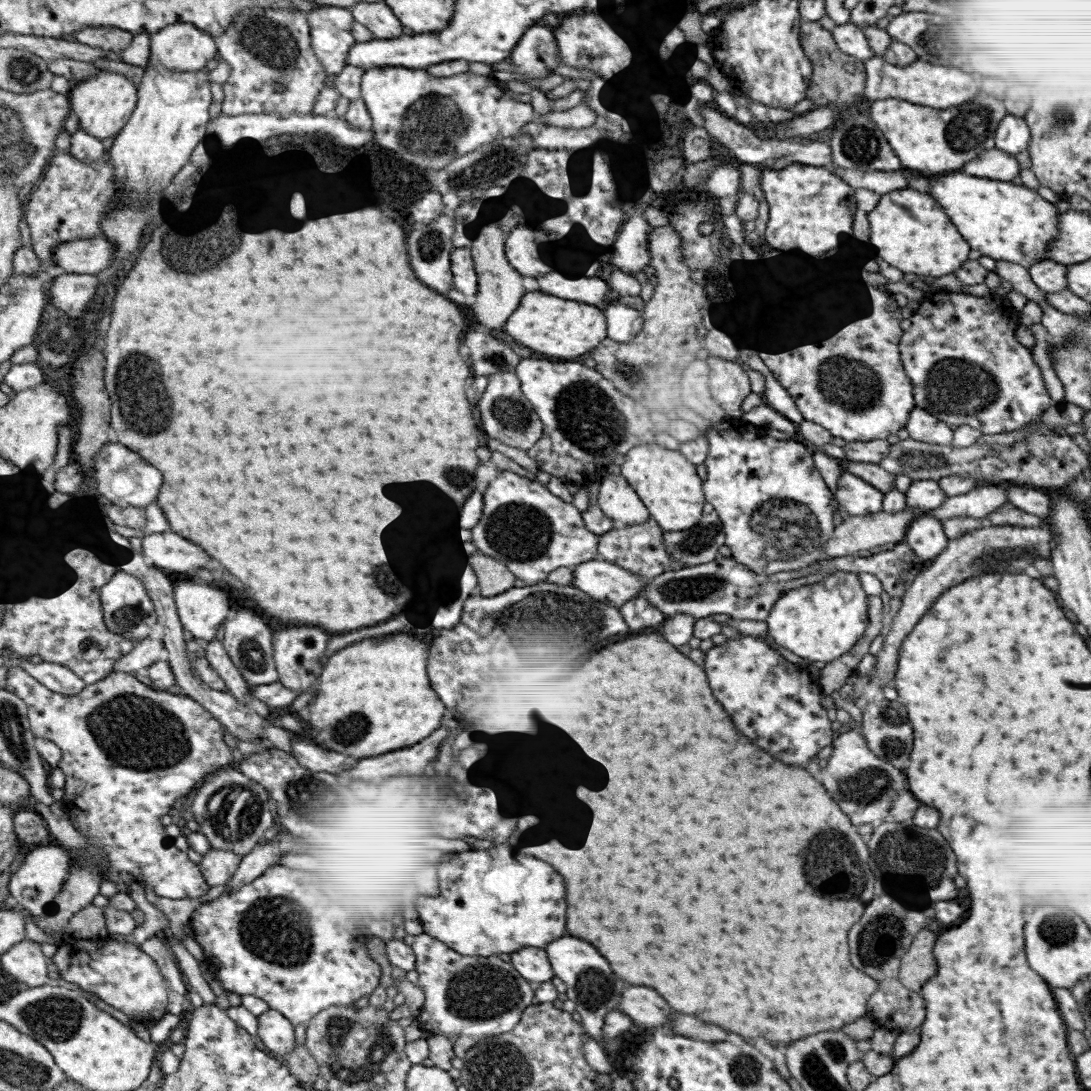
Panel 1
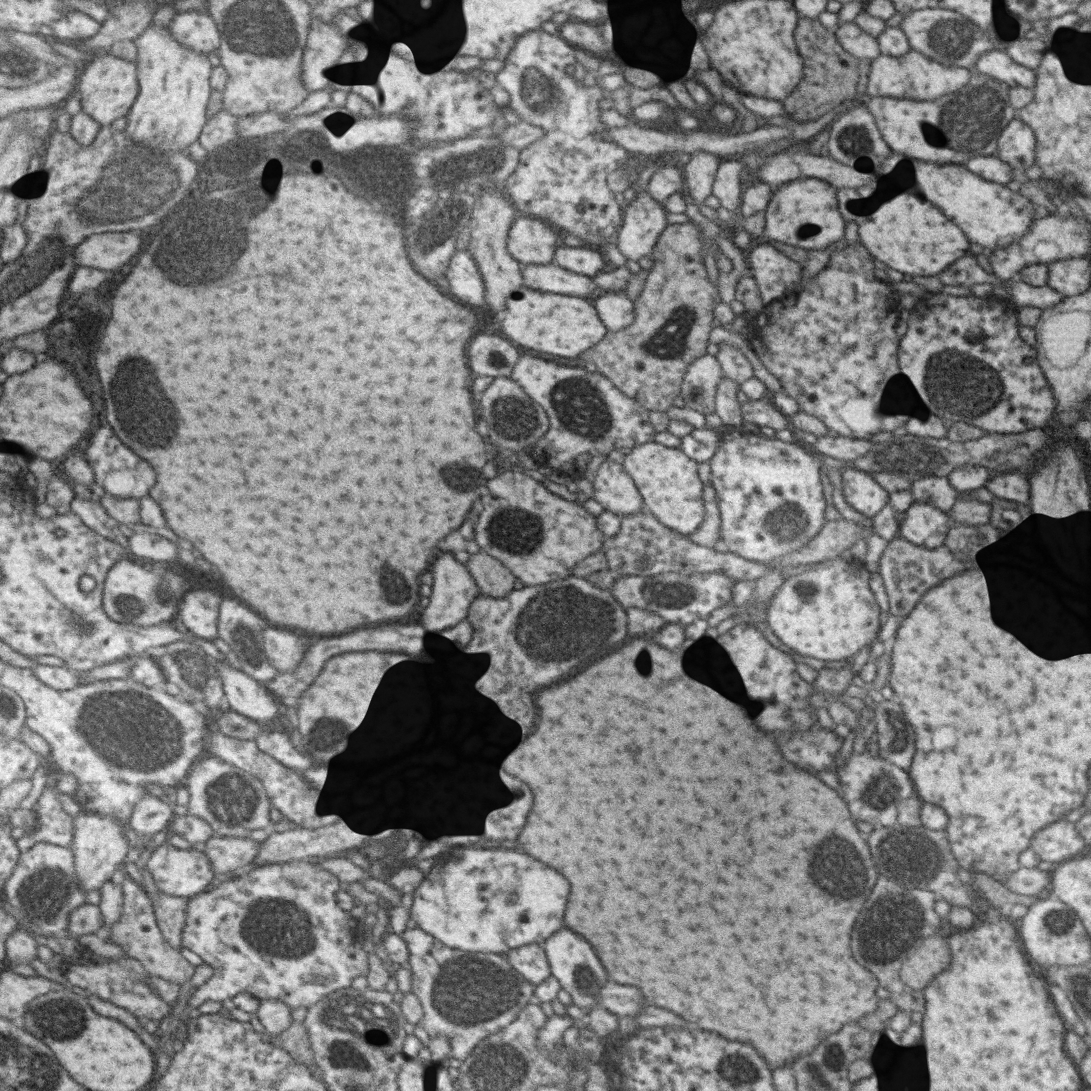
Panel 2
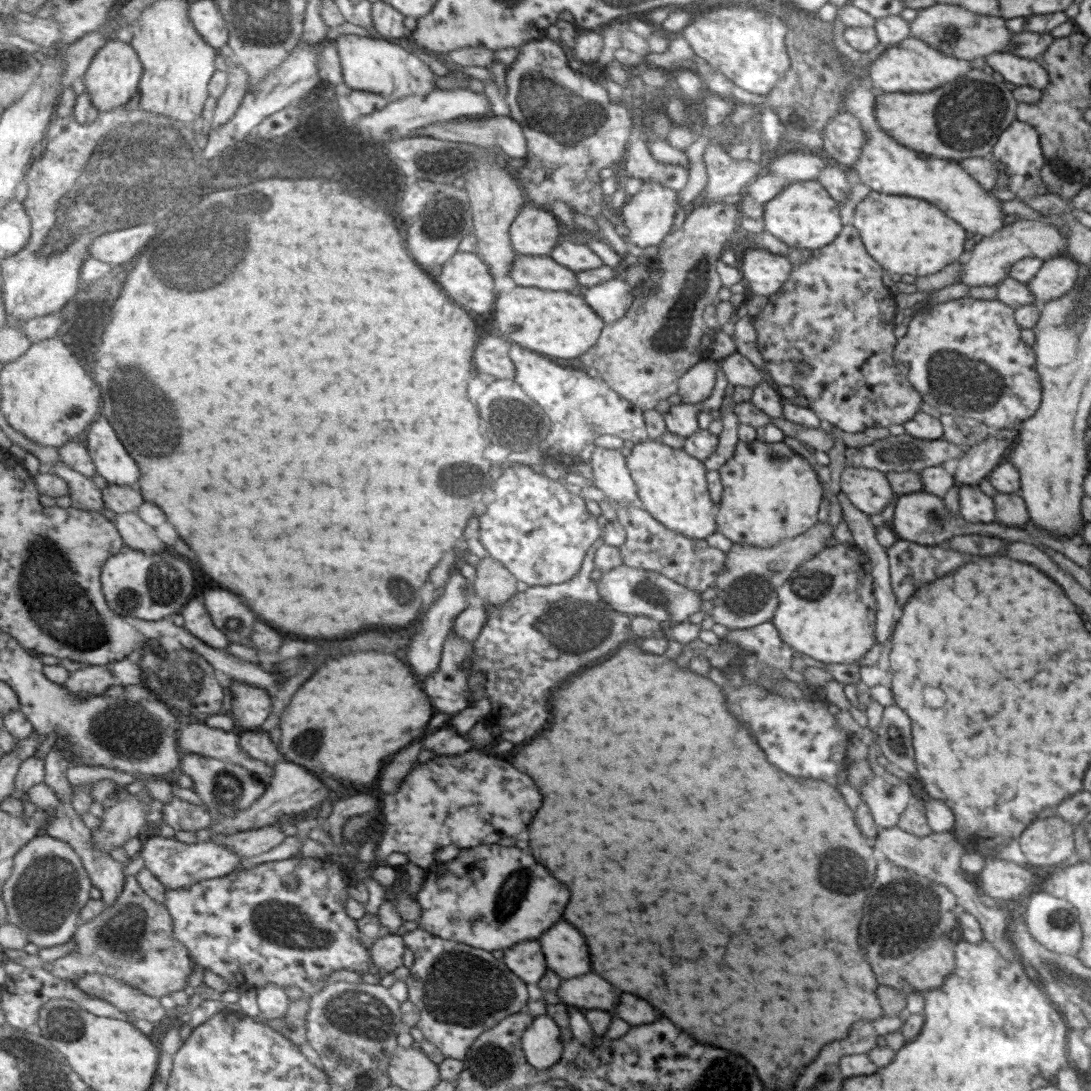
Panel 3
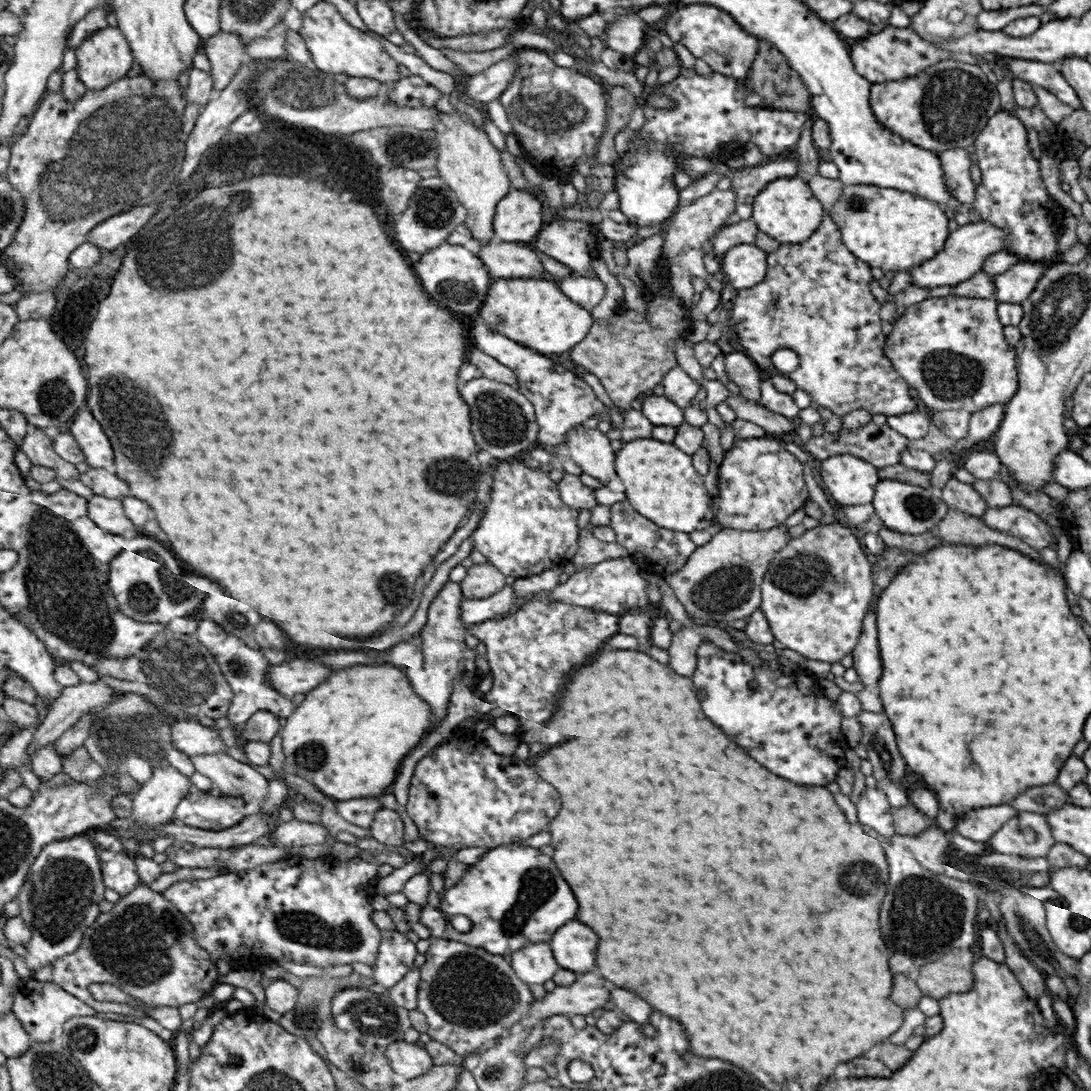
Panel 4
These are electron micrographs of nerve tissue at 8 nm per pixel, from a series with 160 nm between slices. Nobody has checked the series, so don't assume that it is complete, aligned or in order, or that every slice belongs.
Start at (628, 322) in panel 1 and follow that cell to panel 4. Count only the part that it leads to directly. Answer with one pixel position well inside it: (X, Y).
(586, 291)

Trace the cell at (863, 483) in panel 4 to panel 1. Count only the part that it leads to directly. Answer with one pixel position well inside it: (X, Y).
(858, 499)

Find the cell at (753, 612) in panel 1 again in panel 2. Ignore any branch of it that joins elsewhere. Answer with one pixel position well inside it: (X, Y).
(679, 599)

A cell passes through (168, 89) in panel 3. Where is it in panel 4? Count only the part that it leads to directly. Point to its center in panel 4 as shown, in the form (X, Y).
(151, 7)

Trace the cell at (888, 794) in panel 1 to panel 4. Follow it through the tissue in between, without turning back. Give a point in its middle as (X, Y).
(872, 809)

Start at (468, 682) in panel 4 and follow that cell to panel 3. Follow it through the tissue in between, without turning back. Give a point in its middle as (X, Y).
(449, 687)

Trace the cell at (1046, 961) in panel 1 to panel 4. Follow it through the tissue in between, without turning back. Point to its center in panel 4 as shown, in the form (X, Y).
(1071, 924)

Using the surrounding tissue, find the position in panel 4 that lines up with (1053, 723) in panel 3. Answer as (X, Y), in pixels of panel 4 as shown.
(1038, 717)

